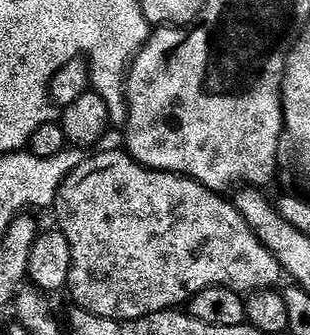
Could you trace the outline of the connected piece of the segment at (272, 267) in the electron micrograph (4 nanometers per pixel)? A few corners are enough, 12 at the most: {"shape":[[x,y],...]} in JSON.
{"shape":[[86,158],[59,189],[68,294],[142,319],[279,261],[224,194]]}

